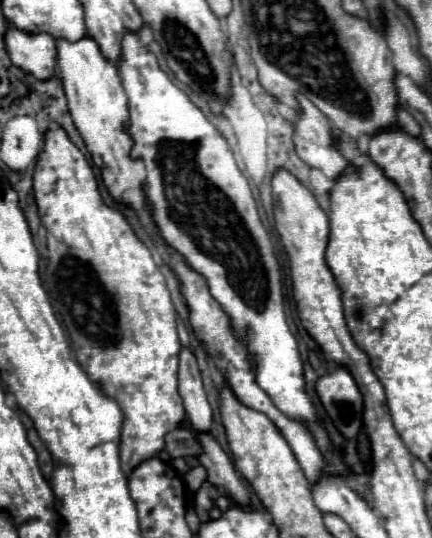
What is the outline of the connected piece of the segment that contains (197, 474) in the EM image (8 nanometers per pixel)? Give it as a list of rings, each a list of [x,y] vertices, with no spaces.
[[[199,464],[199,466],[195,466],[193,470],[189,470],[183,478],[185,478],[187,488],[189,488],[191,492],[195,492],[195,490],[199,490],[199,488],[201,488],[201,484],[205,482],[205,478],[207,478],[207,470]]]

